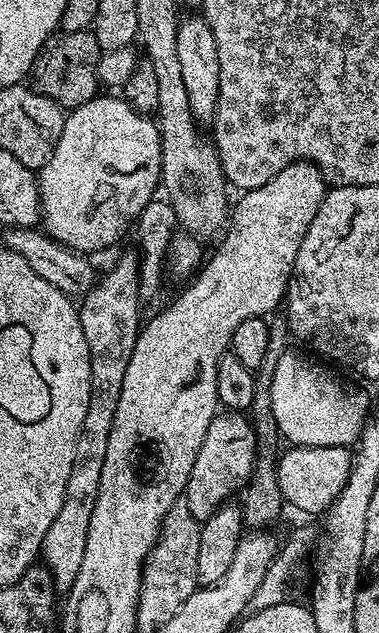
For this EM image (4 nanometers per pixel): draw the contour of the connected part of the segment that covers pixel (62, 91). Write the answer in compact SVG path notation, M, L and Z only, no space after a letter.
M89 30L84 32L58 31L49 36L47 42L39 50L31 69L33 91L51 98L66 110L79 107L83 102L98 95L97 63L101 53L102 50L97 44L97 39Z

